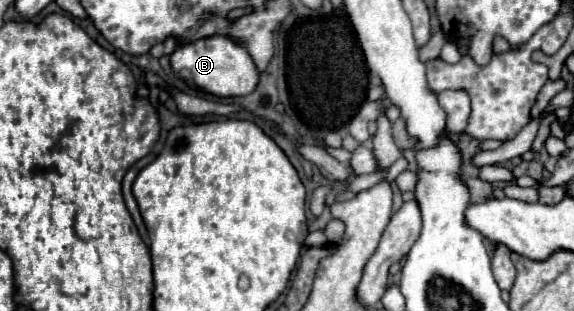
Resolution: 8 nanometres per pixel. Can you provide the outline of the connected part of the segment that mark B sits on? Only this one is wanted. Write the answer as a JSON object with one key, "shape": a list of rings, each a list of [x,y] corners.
{"shape":[[[208,36],[190,44],[178,46],[170,54],[170,66],[186,84],[206,90],[220,98],[236,98],[250,94],[258,84],[258,70],[244,46],[234,44],[226,36]]]}

